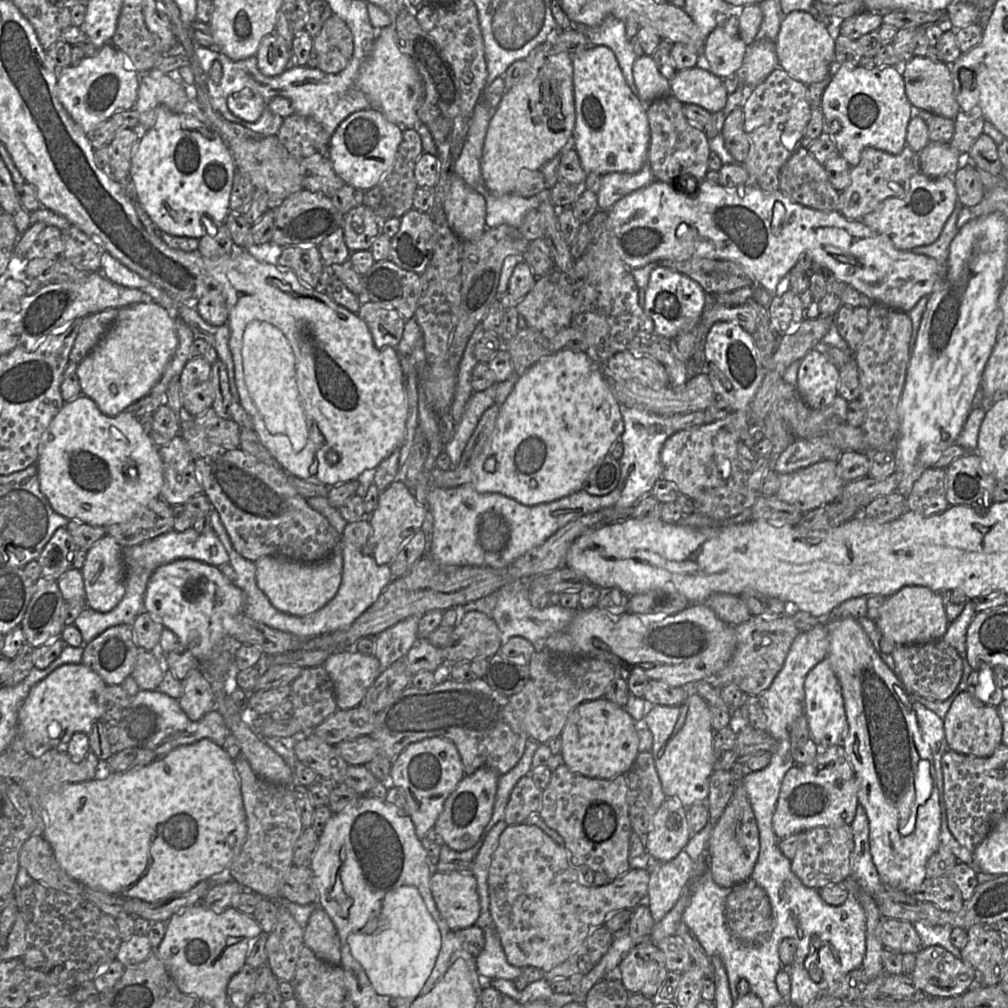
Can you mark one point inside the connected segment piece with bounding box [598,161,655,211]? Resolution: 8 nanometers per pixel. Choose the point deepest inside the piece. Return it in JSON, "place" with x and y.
{"place":[615,185]}

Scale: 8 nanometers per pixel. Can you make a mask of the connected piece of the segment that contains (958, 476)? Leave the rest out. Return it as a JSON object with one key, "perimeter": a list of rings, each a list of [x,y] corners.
{"perimeter":[[[976,452],[954,460],[945,471],[946,499],[950,506],[988,508],[992,503],[992,493],[998,482],[983,469]]]}

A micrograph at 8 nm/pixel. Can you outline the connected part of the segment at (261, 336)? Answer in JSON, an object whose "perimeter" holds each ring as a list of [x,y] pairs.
{"perimeter":[[[253,321],[243,335],[242,359],[249,398],[262,416],[266,429],[271,434],[286,435],[294,452],[301,451],[308,430],[296,381],[295,357],[287,338],[272,324]]]}

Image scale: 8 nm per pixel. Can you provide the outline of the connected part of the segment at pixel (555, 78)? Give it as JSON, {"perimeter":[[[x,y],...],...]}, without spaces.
{"perimeter":[[[543,43],[525,58],[530,61],[529,69],[518,83],[505,91],[487,130],[481,171],[484,185],[493,195],[513,194],[522,169],[540,170],[548,160],[562,153],[566,147],[571,147],[576,123],[572,55],[567,52],[551,55],[542,47]]]}

